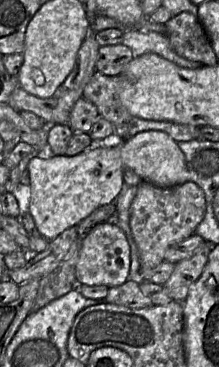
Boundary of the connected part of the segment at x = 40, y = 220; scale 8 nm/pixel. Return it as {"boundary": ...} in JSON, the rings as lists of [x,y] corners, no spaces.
{"boundary":[[[143,131],[118,145],[93,144],[88,150],[74,156],[44,155],[44,153],[37,153],[28,164],[31,188],[29,212],[39,234],[48,241],[54,240],[67,228],[78,225],[94,210],[114,203],[124,185],[123,173],[125,169],[134,171],[143,179],[143,182],[149,182],[160,188],[175,187],[188,181],[184,153],[178,143],[163,131]]]}

